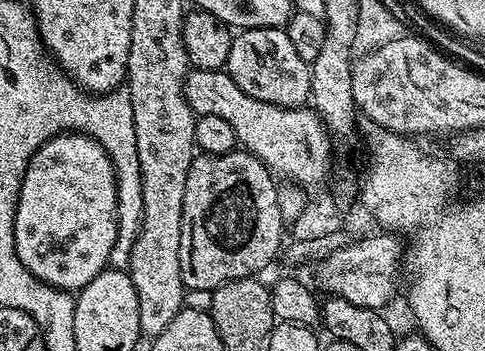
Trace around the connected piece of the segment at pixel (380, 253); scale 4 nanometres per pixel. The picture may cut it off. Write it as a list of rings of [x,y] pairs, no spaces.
[[[375,232],[372,238],[352,240],[345,248],[333,252],[323,262],[318,263],[320,291],[328,295],[349,300],[349,304],[364,306],[370,310],[382,311],[383,305],[395,294],[399,282],[399,261],[404,261],[405,246],[399,243],[394,233]]]

